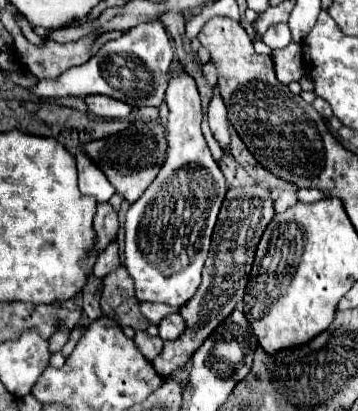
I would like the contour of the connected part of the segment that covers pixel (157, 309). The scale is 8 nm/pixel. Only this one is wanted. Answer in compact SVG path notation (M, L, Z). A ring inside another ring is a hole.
M139 304L139 310L151 324L159 324L167 314L175 312L173 308L165 306L165 304Z

